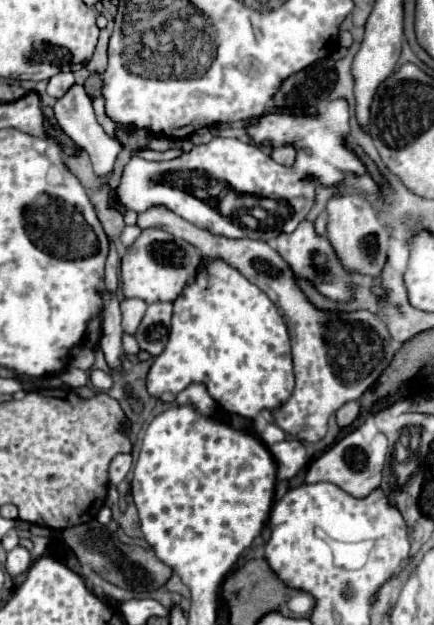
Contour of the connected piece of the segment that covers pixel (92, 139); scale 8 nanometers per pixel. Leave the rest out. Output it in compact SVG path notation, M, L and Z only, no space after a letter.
M73 85L61 99L55 101L53 105L53 113L55 113L55 119L59 123L59 127L81 147L89 153L91 157L91 163L93 163L93 169L97 175L107 175L109 171L113 171L113 163L121 151L121 143L119 141L113 141L105 131L103 127L97 123L95 119L95 113L93 113L93 107L91 107L91 97L85 93L83 85Z

